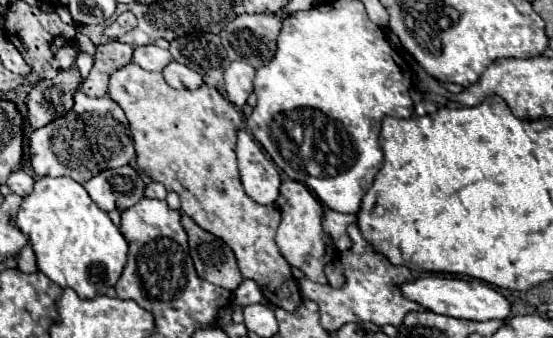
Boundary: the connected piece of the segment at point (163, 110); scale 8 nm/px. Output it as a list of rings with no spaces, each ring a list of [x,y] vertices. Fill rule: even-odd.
[[[128,63],[126,67],[110,75],[108,97],[116,101],[128,117],[138,169],[146,173],[150,179],[154,179],[156,183],[162,183],[166,191],[178,193],[182,201],[182,211],[190,215],[204,231],[224,239],[224,243],[230,245],[242,275],[248,279],[254,279],[274,305],[284,307],[286,311],[294,311],[302,301],[300,291],[290,273],[290,265],[280,255],[278,245],[274,243],[276,227],[280,223],[280,211],[276,205],[258,205],[256,201],[252,201],[244,193],[240,183],[236,151],[234,151],[236,133],[242,125],[240,111],[232,103],[228,103],[228,99],[220,95],[214,87],[202,85],[196,91],[188,91],[188,89],[178,91],[164,81],[162,73],[146,71],[136,63]]]

